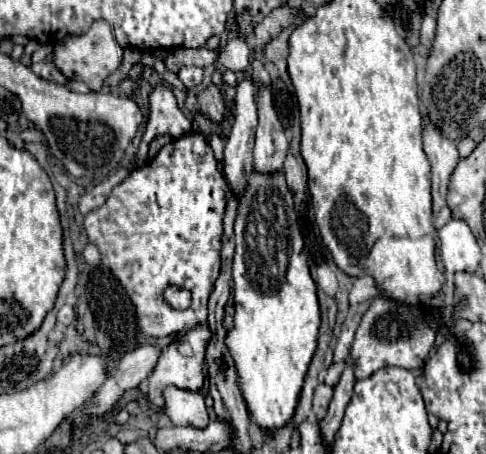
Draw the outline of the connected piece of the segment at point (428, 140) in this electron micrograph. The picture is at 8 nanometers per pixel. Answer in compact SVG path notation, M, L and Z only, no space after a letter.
M432 124L424 130L424 152L432 166L432 212L438 216L440 208L446 206L446 192L450 176L458 164L458 150L452 140L446 140Z

